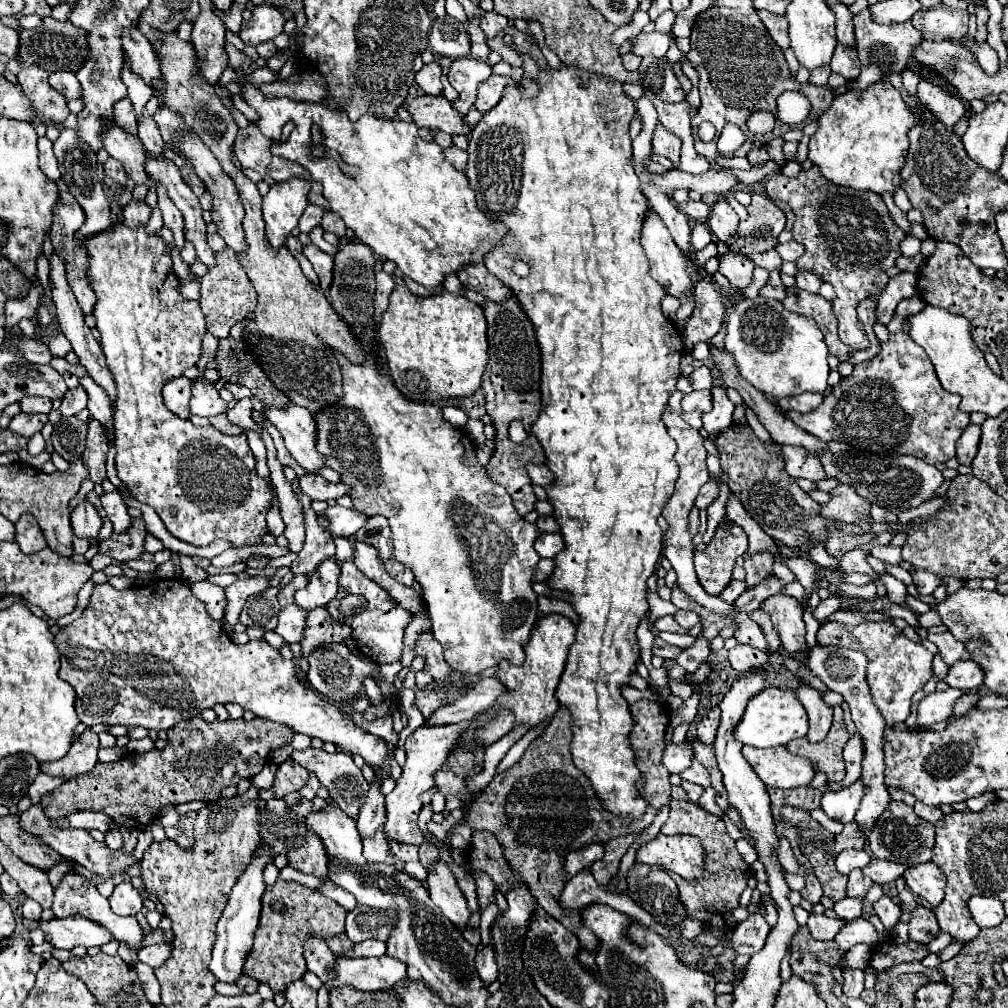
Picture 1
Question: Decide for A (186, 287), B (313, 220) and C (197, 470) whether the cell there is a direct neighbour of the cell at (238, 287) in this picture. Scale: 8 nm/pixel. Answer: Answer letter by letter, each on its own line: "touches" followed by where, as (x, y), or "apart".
A: touches (199, 290)
B: apart
C: touches (203, 314)

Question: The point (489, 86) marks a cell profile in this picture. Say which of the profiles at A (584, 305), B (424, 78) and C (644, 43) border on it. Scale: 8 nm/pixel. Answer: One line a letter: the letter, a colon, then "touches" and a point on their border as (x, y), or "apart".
A: touches (500, 99)
B: apart
C: apart

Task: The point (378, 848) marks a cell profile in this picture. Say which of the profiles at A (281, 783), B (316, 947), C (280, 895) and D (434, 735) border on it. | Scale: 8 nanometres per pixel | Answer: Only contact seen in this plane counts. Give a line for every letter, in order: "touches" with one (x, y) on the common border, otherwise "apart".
A: apart
B: apart
C: apart
D: touches (384, 835)

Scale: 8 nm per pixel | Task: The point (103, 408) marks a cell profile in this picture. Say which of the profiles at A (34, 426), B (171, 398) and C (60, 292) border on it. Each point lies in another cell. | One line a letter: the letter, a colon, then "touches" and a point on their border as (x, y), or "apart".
A: apart
B: apart
C: touches (100, 387)

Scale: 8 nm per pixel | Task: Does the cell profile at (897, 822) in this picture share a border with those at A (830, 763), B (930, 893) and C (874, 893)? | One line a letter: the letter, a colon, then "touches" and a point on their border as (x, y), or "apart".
A: apart
B: touches (920, 863)
C: apart

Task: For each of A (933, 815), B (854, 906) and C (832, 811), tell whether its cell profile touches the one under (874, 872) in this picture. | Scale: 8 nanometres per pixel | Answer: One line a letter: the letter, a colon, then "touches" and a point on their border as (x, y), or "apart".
A: apart
B: apart
C: apart

